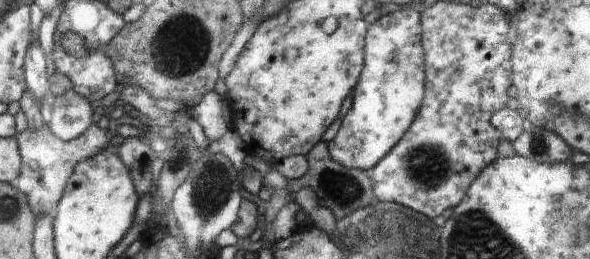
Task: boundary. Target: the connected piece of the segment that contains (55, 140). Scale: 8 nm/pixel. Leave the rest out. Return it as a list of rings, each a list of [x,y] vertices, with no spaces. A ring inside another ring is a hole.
[[[48,123],[43,130],[27,129],[19,133],[16,138],[23,155],[23,170],[16,181],[16,187],[28,195],[38,216],[43,212],[55,214],[55,209],[58,209],[65,196],[65,191],[69,187],[69,181],[73,179],[77,167],[82,162],[88,161],[106,149],[113,148],[115,144],[122,143],[118,139],[118,131],[120,129],[117,127],[102,129],[102,127],[98,127],[98,124],[94,124],[83,136],[66,141]]]

